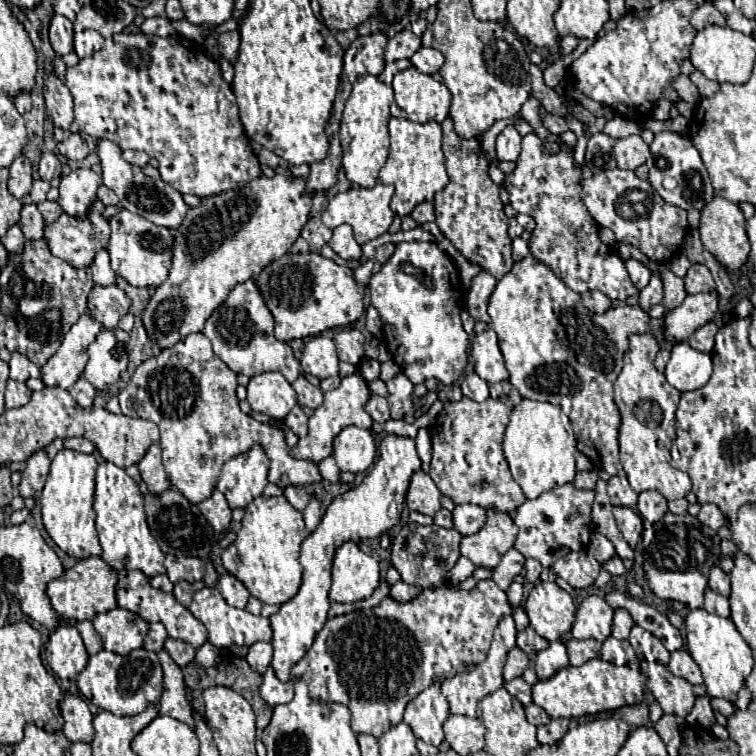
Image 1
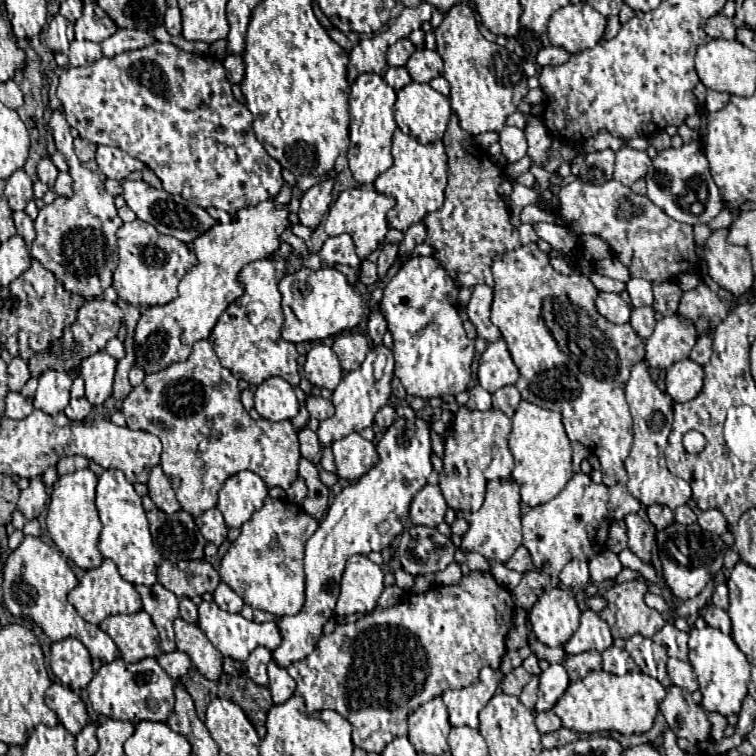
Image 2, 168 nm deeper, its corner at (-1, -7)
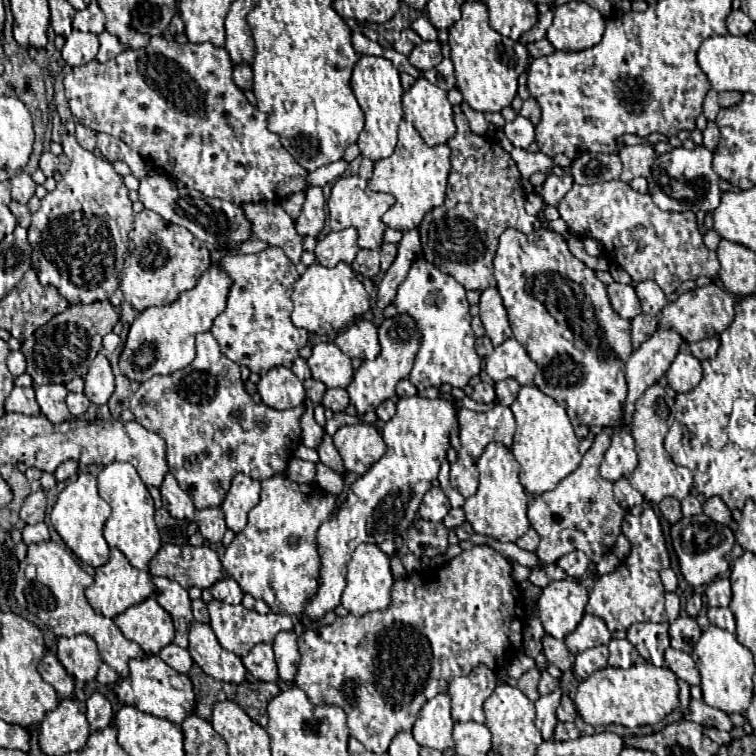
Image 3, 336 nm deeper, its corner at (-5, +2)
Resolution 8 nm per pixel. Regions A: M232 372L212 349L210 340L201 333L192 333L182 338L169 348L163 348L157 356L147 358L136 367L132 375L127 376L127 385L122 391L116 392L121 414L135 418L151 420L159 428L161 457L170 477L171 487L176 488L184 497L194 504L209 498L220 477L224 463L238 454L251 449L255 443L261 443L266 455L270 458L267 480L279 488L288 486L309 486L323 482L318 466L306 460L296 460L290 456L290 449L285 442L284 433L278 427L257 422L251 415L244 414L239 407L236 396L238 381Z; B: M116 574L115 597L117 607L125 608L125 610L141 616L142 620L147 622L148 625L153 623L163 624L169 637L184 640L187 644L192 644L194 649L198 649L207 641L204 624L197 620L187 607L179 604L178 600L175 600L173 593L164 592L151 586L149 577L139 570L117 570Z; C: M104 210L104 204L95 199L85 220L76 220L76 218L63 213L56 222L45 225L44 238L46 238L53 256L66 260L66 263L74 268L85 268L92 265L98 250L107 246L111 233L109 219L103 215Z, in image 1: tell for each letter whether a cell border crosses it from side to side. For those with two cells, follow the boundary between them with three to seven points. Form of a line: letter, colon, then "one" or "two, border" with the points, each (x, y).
A: one
B: one
C: one

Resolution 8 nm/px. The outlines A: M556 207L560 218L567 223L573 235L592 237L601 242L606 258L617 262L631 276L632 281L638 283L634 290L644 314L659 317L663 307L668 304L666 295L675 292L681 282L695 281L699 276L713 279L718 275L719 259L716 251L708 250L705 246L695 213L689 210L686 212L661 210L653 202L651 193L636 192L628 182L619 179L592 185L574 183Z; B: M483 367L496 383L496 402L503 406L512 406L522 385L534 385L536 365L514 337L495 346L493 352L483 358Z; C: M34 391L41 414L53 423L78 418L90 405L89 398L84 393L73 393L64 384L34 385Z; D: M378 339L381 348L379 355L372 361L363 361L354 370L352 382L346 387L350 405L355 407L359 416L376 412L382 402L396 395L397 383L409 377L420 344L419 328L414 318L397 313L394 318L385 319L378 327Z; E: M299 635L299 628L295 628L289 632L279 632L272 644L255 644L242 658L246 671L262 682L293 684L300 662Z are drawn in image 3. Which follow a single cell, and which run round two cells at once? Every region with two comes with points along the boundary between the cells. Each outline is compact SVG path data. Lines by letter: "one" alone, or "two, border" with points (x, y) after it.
A: two, border (638, 283), (643, 279), (652, 279), (665, 295)
B: two, border (495, 382), (512, 377), (521, 385)
C: two, border (69, 391), (66, 395), (65, 403), (73, 417)
D: one
E: two, border (272, 644), (271, 647), (279, 681)

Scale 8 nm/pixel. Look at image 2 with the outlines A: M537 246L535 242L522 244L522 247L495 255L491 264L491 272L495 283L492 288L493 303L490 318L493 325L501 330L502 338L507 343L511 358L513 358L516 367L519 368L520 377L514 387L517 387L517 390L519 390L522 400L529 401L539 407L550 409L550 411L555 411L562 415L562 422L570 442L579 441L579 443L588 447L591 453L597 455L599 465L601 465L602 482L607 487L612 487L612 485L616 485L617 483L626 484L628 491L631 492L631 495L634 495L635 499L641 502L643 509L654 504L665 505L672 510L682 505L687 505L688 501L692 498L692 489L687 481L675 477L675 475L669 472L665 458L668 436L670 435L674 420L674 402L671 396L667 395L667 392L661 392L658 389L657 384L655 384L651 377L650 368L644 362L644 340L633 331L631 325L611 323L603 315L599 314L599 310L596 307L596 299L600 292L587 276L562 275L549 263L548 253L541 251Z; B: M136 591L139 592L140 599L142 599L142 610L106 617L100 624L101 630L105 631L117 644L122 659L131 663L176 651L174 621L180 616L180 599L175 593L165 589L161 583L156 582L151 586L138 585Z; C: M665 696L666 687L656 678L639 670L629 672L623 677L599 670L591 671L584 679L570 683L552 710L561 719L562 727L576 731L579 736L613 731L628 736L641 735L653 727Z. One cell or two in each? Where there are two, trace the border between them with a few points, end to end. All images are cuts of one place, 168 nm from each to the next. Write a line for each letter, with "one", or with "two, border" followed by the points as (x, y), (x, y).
A: two, border (643, 361), (631, 368), (624, 387), (633, 433), (630, 451), (623, 461), (626, 483)
B: two, border (142, 610), (150, 616), (158, 632), (159, 645), (162, 652)
C: one

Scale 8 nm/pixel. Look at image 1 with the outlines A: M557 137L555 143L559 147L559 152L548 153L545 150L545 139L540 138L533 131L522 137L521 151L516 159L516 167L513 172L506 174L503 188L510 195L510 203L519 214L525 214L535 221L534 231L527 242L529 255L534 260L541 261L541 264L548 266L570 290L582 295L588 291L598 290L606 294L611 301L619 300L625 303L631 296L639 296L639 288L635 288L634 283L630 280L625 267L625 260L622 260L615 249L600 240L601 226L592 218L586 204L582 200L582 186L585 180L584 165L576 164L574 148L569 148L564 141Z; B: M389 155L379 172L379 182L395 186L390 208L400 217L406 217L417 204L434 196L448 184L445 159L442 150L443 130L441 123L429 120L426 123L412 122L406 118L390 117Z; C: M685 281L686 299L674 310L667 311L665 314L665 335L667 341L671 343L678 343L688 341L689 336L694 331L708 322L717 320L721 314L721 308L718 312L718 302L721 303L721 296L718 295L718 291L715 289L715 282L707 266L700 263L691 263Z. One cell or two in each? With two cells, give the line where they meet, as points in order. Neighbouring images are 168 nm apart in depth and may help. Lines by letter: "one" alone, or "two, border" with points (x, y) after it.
A: one
B: one
C: two, border (714, 289), (700, 292), (687, 295)

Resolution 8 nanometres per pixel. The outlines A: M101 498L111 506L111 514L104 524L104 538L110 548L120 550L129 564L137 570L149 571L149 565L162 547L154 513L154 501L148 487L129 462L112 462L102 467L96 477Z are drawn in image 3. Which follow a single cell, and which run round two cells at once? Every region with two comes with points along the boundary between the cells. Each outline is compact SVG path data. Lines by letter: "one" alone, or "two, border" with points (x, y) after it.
A: one

